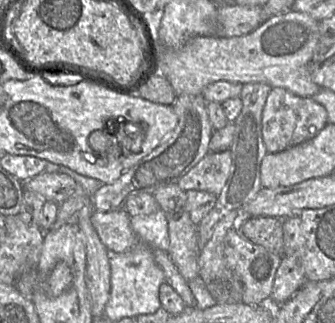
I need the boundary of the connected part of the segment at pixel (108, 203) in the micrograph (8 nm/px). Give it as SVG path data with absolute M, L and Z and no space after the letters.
M182 94L176 96L172 107L178 120L175 129L150 154L123 173L114 183L103 185L97 190L92 196L94 210L123 210L126 201L132 196L141 193L153 194L160 188L176 184L210 152L209 143L214 130L207 114L206 101L201 96Z

